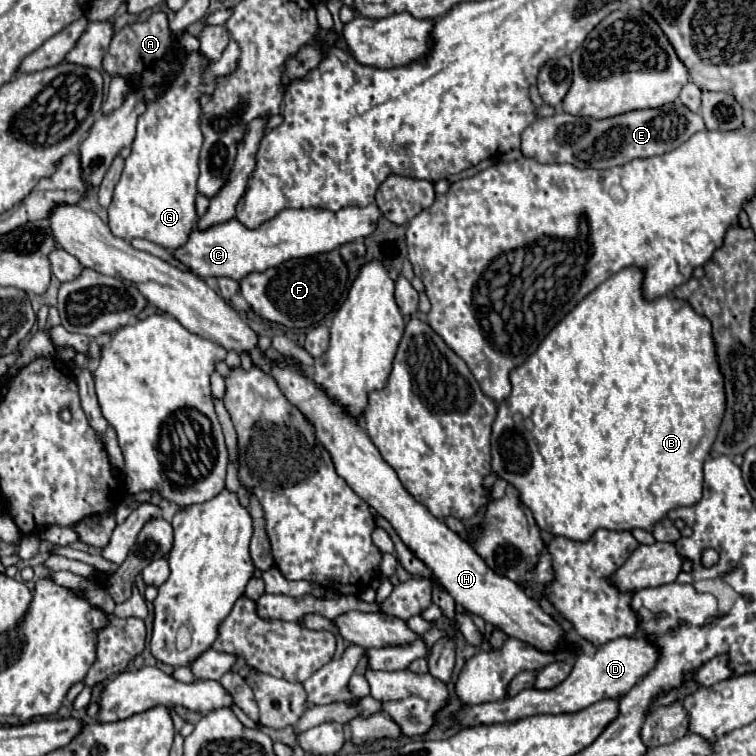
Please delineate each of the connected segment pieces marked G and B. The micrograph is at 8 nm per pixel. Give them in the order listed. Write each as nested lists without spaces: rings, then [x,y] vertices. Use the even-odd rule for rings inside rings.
[[[228,41],[228,45],[222,51],[222,57],[216,61],[208,61],[200,51],[194,51],[188,55],[186,65],[182,73],[172,81],[170,89],[154,103],[146,107],[146,111],[138,117],[138,131],[136,139],[132,143],[132,153],[126,159],[126,167],[122,171],[122,177],[114,189],[112,203],[108,207],[108,227],[116,237],[122,237],[126,241],[132,241],[136,237],[148,239],[156,245],[162,245],[164,249],[178,249],[188,239],[190,231],[196,223],[196,209],[194,201],[198,195],[196,181],[198,181],[198,153],[204,141],[202,129],[200,129],[200,97],[204,93],[212,95],[216,91],[216,81],[220,77],[226,77],[228,73],[234,73],[238,69],[240,59],[240,47],[236,41]]]
[[[624,267],[622,271],[618,271],[616,275],[612,275],[610,279],[606,279],[600,287],[596,287],[588,297],[584,297],[584,299],[576,305],[576,309],[572,309],[572,311],[548,333],[548,337],[538,345],[536,353],[532,353],[532,357],[528,357],[528,361],[524,361],[524,365],[516,367],[516,369],[510,373],[512,393],[510,393],[508,399],[504,399],[504,401],[498,405],[498,417],[496,417],[494,425],[492,425],[492,471],[498,473],[498,477],[506,479],[508,483],[512,483],[512,485],[520,491],[522,501],[530,507],[530,511],[532,511],[532,515],[534,515],[538,527],[544,529],[544,531],[548,531],[548,533],[552,533],[552,535],[564,535],[564,537],[574,539],[574,541],[588,541],[588,539],[594,535],[594,531],[600,529],[600,527],[604,527],[604,529],[614,529],[614,531],[630,531],[630,529],[640,527],[640,529],[650,531],[650,529],[654,527],[654,523],[660,521],[660,519],[664,519],[670,509],[694,505],[694,503],[702,497],[702,465],[704,465],[704,461],[708,459],[710,447],[712,447],[712,443],[714,443],[714,439],[716,439],[716,433],[718,433],[718,427],[720,427],[720,421],[722,421],[724,409],[726,409],[724,377],[720,377],[720,365],[718,365],[718,361],[716,361],[716,345],[714,345],[714,341],[712,341],[712,325],[710,325],[710,321],[708,321],[706,317],[698,315],[698,313],[696,313],[686,301],[682,301],[682,299],[668,297],[668,295],[656,297],[656,299],[652,299],[652,301],[644,299],[644,297],[642,297],[642,281],[644,281],[644,271],[642,271],[642,269],[638,269],[638,267]],[[516,413],[520,413],[520,415],[524,417],[524,421],[528,421],[532,427],[530,427],[530,429],[516,429]]]

